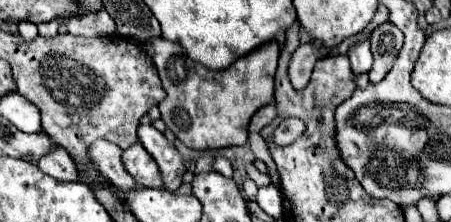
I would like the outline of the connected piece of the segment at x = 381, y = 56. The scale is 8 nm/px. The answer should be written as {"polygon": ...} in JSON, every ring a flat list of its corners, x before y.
{"polygon":[[384,23,374,29,370,43,372,43,374,65,368,77,370,77,370,83,380,83,380,79,384,79,384,75,392,69,392,63,398,59,398,53,404,43,404,35,396,25]]}

